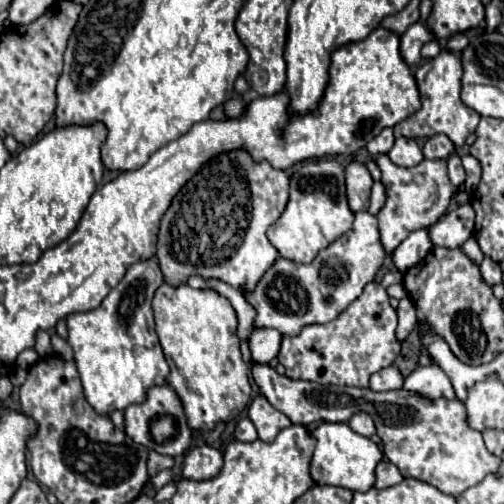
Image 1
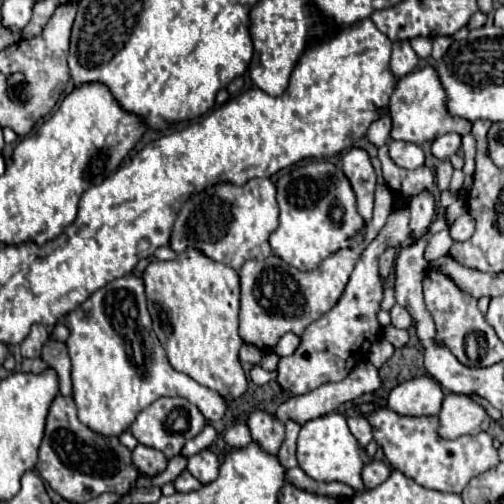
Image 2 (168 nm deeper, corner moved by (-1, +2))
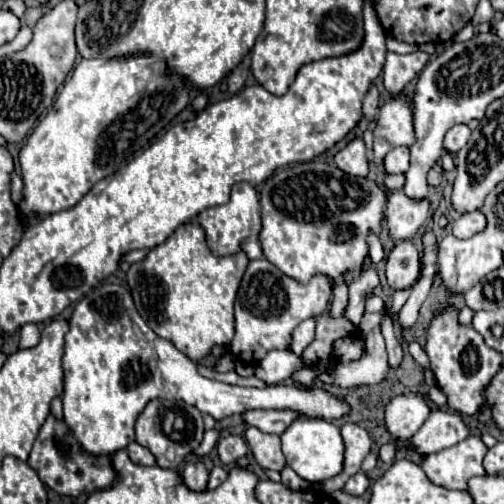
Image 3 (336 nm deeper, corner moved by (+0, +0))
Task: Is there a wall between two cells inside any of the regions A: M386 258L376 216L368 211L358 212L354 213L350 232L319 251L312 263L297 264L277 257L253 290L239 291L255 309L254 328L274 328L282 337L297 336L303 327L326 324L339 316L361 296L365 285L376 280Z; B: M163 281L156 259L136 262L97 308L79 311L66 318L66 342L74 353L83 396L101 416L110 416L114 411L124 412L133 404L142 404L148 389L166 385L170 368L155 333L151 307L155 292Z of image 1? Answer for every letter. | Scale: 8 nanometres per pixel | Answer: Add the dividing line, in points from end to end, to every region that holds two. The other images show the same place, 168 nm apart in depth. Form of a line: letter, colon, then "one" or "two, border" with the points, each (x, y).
A: one
B: one

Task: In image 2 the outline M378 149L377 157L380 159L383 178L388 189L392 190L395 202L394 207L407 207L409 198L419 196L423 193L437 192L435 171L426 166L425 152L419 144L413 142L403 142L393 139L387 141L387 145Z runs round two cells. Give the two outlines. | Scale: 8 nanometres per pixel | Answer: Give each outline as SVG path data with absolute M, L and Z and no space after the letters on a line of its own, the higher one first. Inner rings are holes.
M389 139L387 145L390 158L397 166L407 170L414 170L425 165L425 152L421 145L393 139Z
M388 145L378 149L377 157L380 159L383 178L388 189L392 190L395 202L394 207L407 207L409 198L423 193L437 192L435 171L426 165L407 170L397 166L389 155Z

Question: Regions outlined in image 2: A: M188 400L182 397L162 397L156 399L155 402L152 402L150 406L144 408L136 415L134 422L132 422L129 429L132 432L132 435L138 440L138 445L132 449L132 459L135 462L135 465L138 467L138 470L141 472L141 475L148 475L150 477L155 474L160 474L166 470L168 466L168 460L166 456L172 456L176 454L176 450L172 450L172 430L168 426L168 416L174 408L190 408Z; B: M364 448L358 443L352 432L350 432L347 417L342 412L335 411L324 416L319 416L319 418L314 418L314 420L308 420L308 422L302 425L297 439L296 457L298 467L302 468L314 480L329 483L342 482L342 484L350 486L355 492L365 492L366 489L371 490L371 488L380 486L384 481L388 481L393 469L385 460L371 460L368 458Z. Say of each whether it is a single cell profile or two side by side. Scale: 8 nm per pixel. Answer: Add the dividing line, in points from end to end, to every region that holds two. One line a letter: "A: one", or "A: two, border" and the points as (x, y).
A: two, border (139, 443), (158, 449), (166, 455)
B: two, border (371, 460), (362, 469), (361, 474), (366, 488)

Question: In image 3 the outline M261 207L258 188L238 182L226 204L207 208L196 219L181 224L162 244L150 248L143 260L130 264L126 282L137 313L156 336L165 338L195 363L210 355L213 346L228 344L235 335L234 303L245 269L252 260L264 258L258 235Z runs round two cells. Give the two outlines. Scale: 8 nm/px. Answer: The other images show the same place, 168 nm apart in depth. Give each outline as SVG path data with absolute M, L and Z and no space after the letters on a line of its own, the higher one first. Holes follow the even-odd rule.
M245 181L234 184L228 202L203 210L196 216L196 222L205 230L207 245L216 256L229 256L243 251L249 261L264 258L258 241L261 228L258 188L251 184Z
M191 219L181 224L162 244L150 248L143 260L130 264L126 282L137 313L156 336L165 338L195 363L210 355L213 346L228 344L235 335L234 303L249 257L243 251L216 256L206 242L205 230Z

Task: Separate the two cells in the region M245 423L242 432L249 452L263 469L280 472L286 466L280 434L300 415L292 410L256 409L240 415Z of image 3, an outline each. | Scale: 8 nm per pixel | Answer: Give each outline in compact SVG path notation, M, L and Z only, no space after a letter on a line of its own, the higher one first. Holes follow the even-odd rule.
M256 409L243 412L240 415L245 426L259 429L267 434L283 434L286 428L297 420L300 415L292 410L267 410Z
M254 426L244 428L242 432L249 452L252 453L255 462L263 469L280 472L286 466L286 461L281 449L281 439L278 434L260 432Z

